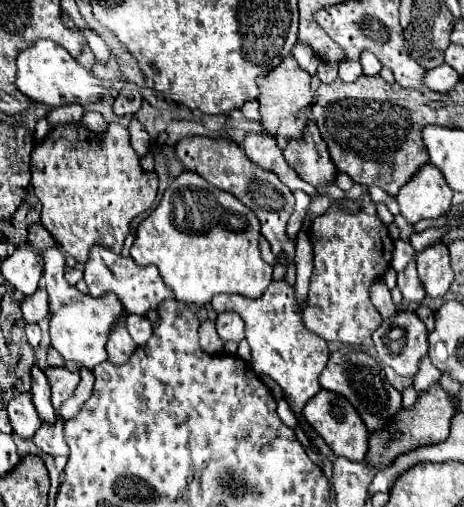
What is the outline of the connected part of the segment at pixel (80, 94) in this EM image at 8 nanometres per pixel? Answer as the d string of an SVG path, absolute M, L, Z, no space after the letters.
M40 39L26 51L18 55L18 73L16 73L16 85L18 89L28 95L32 101L44 103L48 107L64 107L64 105L92 105L98 103L106 93L108 87L104 85L102 79L98 79L92 71L82 67L64 47Z

